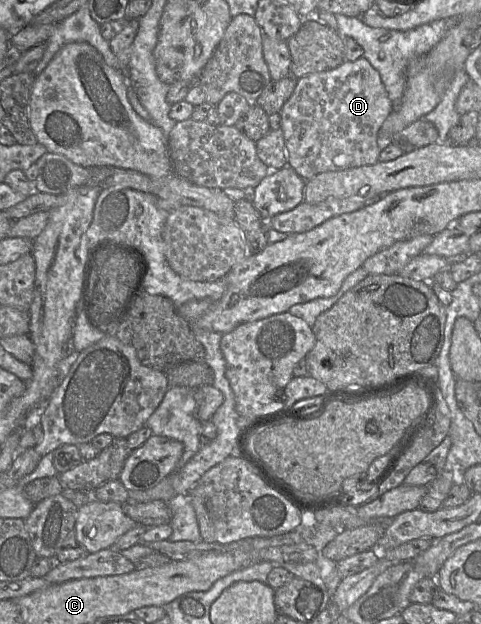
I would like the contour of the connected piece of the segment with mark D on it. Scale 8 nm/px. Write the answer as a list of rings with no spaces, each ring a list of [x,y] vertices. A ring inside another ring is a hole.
[[[364,57],[297,79],[292,95],[279,112],[287,166],[309,180],[323,172],[379,162],[378,133],[393,109],[380,74]]]

